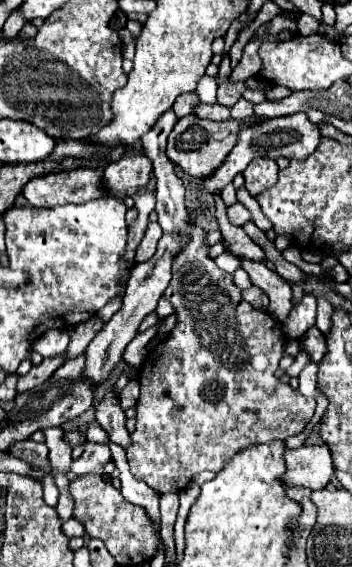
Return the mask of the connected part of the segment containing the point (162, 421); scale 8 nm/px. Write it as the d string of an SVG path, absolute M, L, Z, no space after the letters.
M166 111L156 121L156 125L142 137L142 147L152 159L158 179L156 213L160 227L164 229L164 233L170 235L176 235L176 231L184 231L184 235L188 235L184 251L180 251L180 255L176 255L174 259L172 281L164 291L164 299L174 305L178 323L170 331L170 337L156 345L148 361L138 371L140 397L136 403L136 431L130 435L132 443L126 449L132 475L138 481L150 485L160 495L168 491L182 491L200 471L220 471L226 461L244 447L250 447L254 443L266 443L272 439L284 441L300 433L312 419L316 407L314 399L310 399L308 405L308 397L304 397L298 389L292 389L288 383L282 383L274 375L278 371L278 361L284 353L286 343L280 323L242 299L242 291L234 285L232 275L220 271L218 265L210 259L210 245L206 245L208 231L196 227L194 223L188 223L182 179L174 175L174 163L164 155L166 139L176 121L178 119L174 111Z

